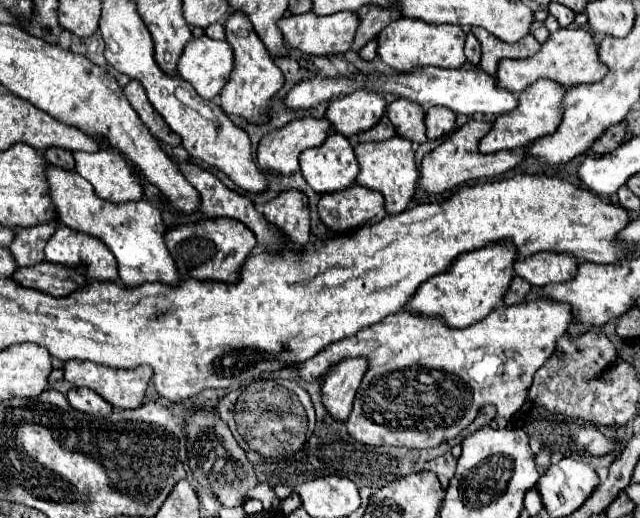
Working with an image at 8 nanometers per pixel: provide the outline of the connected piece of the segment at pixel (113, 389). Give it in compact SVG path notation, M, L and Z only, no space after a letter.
M66 361L64 363L64 379L74 387L88 387L96 391L104 401L108 401L116 409L136 409L142 405L146 387L152 379L152 367L142 365L136 369L104 369L102 365L92 365L88 361Z

